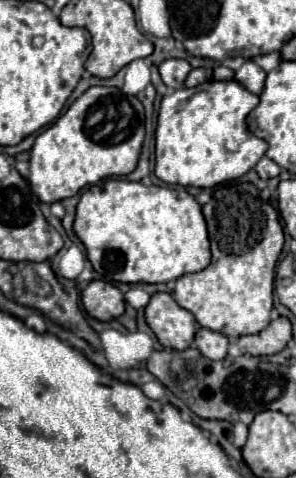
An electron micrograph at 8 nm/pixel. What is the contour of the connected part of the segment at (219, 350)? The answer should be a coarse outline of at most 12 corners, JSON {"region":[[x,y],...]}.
{"region":[[199,328],[195,346],[211,360],[223,360],[229,338],[221,332]]}

